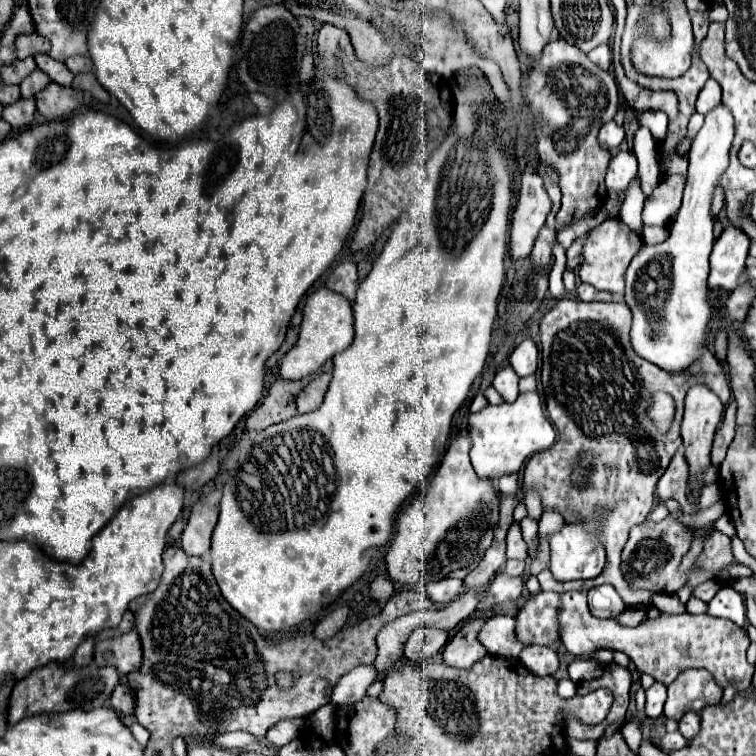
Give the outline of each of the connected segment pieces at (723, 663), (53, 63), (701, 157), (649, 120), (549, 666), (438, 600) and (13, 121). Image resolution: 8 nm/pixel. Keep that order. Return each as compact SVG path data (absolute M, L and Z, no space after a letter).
M581 592L561 594L561 610L557 616L559 634L567 652L575 656L593 658L599 648L615 648L631 656L639 672L651 674L657 682L669 686L679 672L685 668L705 668L725 688L729 682L737 682L737 692L745 692L753 678L753 666L747 662L745 652L749 636L743 628L727 618L715 618L709 614L667 614L661 612L657 618L643 620L637 628L619 626L615 620L599 620L589 614L585 596Z
M35 54L35 62L37 66L57 84L61 86L71 86L73 82L73 72L67 70L67 66L59 60L53 60L49 54Z
M719 104L705 116L703 128L697 132L691 150L689 150L689 174L687 174L687 186L683 192L683 206L679 214L675 216L673 224L669 226L669 238L657 246L643 244L639 254L631 260L627 274L625 274L625 302L631 306L633 312L633 328L631 328L631 344L637 350L637 354L659 368L667 372L681 372L691 362L697 360L699 348L707 344L707 332L711 324L711 306L707 302L709 288L707 288L707 276L709 276L709 254L715 242L713 236L713 218L711 218L711 194L717 186L719 176L727 168L729 162L729 148L733 142L733 118L731 112Z
M647 110L639 115L638 122L640 126L649 128L655 133L656 141L663 141L666 137L668 117L663 111Z
M527 646L523 648L519 660L527 666L527 670L531 670L537 676L555 674L555 670L559 668L559 656L549 646Z
M443 578L439 582L423 582L421 590L429 596L431 602L435 602L437 606L443 606L463 592L463 582L455 578Z
M19 98L13 104L3 106L3 118L15 128L25 128L33 122L33 114L35 114L35 98Z

